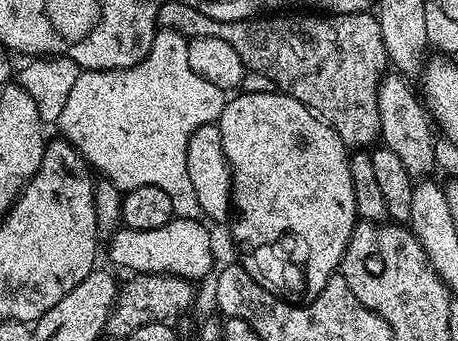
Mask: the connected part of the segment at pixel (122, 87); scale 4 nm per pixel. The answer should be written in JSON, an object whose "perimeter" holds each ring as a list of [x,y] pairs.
{"perimeter":[[[162,29],[156,33],[151,50],[145,55],[143,61],[136,63],[135,66],[120,68],[119,70],[102,68],[102,70],[87,71],[86,69],[80,71],[77,80],[75,80],[75,85],[73,86],[71,93],[69,93],[67,101],[61,111],[57,128],[60,128],[61,130],[60,135],[68,141],[78,153],[85,157],[86,163],[95,170],[97,168],[104,179],[109,180],[116,185],[118,191],[126,192],[131,189],[138,189],[139,186],[159,186],[160,189],[166,191],[168,198],[171,199],[172,210],[178,219],[201,220],[202,207],[199,205],[199,198],[196,197],[195,188],[187,173],[187,142],[190,140],[190,135],[198,128],[198,126],[212,124],[220,119],[222,110],[225,108],[227,96],[224,89],[213,86],[211,82],[207,82],[206,79],[201,78],[191,70],[190,63],[187,59],[188,45],[189,40],[178,34],[178,32]]]}

